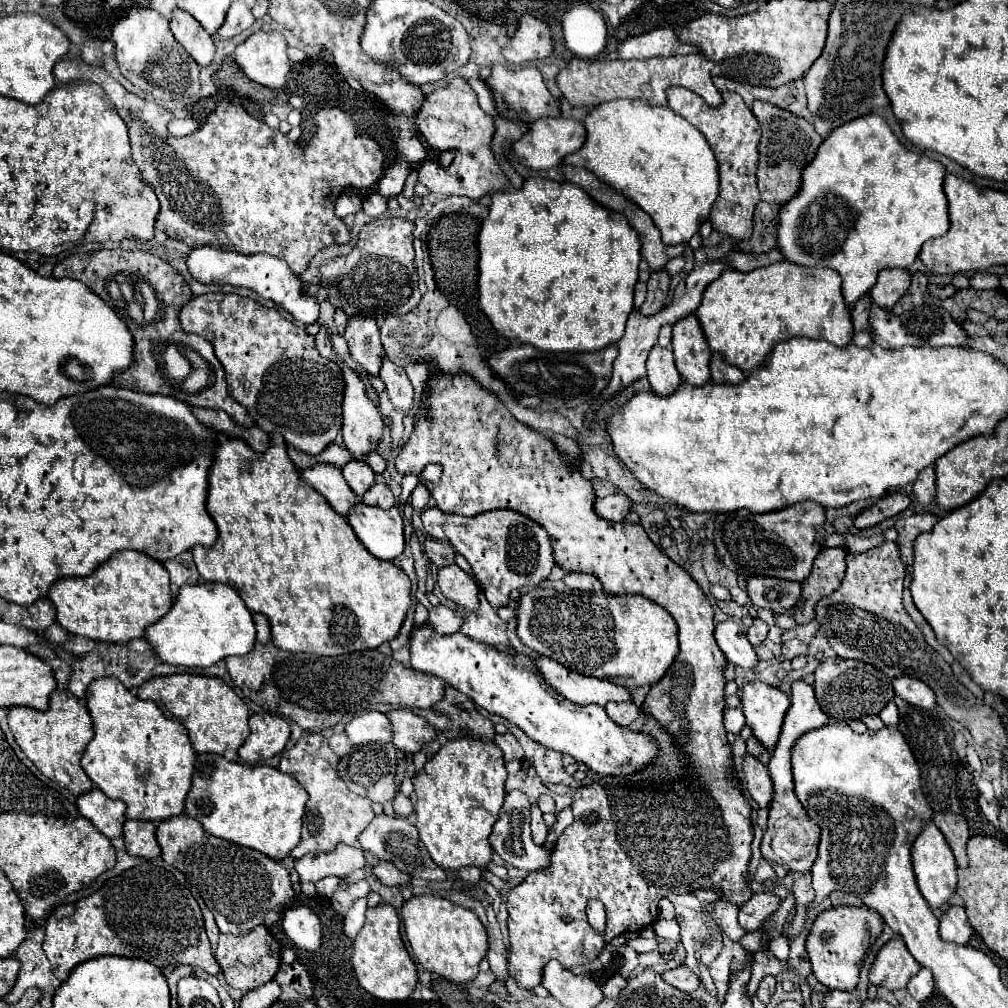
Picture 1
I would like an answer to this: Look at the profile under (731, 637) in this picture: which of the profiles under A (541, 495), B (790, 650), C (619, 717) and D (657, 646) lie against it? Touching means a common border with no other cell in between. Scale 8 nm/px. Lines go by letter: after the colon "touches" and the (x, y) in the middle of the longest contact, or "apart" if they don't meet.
A: touches (718, 645)
B: apart
C: apart
D: apart

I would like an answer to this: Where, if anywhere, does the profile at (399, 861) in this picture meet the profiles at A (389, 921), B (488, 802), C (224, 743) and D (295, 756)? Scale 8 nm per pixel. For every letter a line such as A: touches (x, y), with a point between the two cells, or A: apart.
A: apart
B: touches (426, 848)
C: apart
D: touches (364, 829)

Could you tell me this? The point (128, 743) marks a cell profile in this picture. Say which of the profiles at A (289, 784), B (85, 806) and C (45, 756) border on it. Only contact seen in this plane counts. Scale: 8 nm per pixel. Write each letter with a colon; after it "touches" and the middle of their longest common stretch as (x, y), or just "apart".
A: touches (191, 783)
B: touches (114, 798)
C: touches (87, 744)

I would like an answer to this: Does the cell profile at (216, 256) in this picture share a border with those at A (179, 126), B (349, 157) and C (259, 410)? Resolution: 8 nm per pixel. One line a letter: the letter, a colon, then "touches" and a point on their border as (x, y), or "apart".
A: apart
B: touches (250, 254)
C: touches (292, 318)

